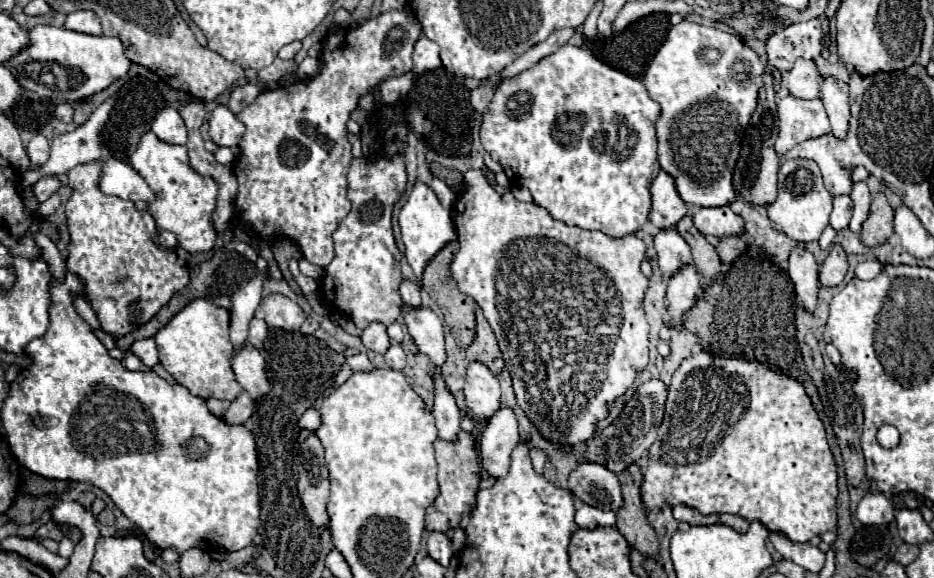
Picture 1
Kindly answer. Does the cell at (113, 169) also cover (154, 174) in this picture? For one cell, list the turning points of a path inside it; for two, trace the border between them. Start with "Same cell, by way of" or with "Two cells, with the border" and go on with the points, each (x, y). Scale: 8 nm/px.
Two cells, with the border (128, 162), (146, 180), (146, 183), (158, 196), (155, 202), (148, 207)

